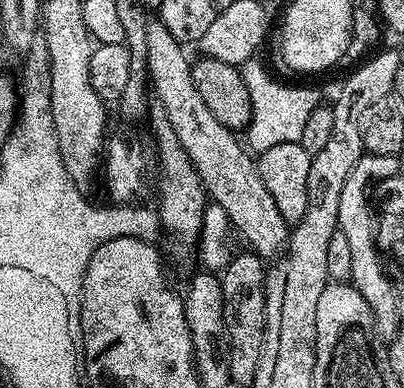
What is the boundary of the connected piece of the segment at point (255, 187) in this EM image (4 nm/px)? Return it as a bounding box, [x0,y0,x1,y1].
[147,18,289,258]

